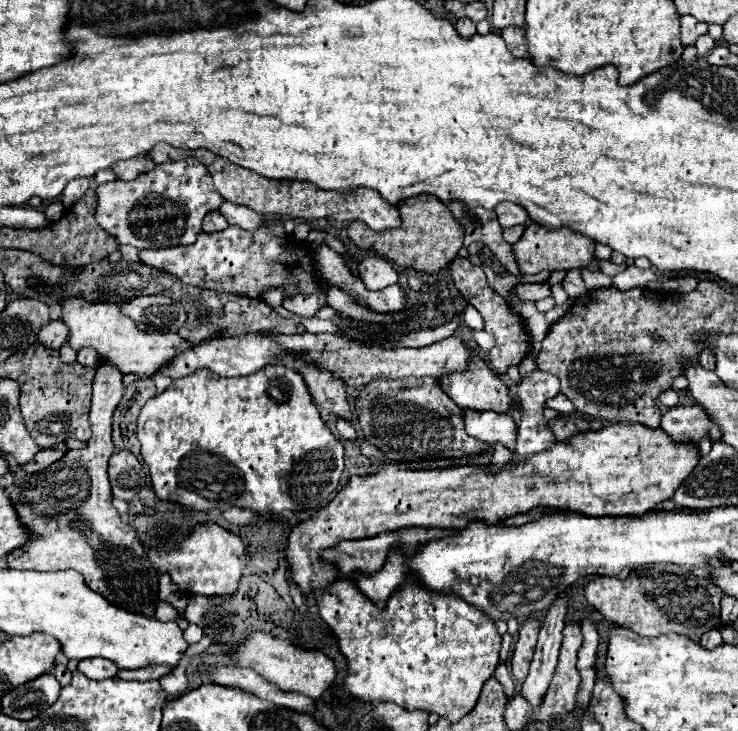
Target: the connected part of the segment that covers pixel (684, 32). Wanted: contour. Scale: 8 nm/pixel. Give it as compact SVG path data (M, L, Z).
M682 15L682 17L680 17L680 23L682 23L682 25L680 25L680 35L682 35L680 39L682 39L682 45L684 45L684 47L694 45L700 35L708 33L708 23L698 21L698 19L692 17L692 15Z

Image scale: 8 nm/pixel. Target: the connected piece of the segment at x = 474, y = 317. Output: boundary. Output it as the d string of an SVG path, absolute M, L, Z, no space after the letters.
M468 305L468 307L464 309L462 317L464 317L464 323L466 323L470 329L482 329L482 317L480 317L480 313L478 313L472 305Z

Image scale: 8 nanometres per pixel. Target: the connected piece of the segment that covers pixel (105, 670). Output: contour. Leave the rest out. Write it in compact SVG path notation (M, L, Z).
M82 659L78 663L78 671L90 679L106 679L116 677L118 667L114 663L108 663L106 659Z

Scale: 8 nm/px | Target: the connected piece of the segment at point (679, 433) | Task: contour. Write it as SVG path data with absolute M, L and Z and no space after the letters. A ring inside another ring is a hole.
M694 405L692 409L672 407L662 415L660 425L676 443L698 445L702 437L708 437L712 443L722 441L722 429L708 417L702 405Z

